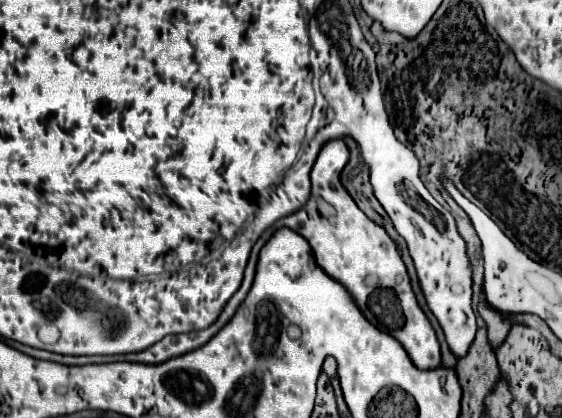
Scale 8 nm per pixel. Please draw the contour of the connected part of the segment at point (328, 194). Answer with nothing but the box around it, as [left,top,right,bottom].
[276,140,440,368]

